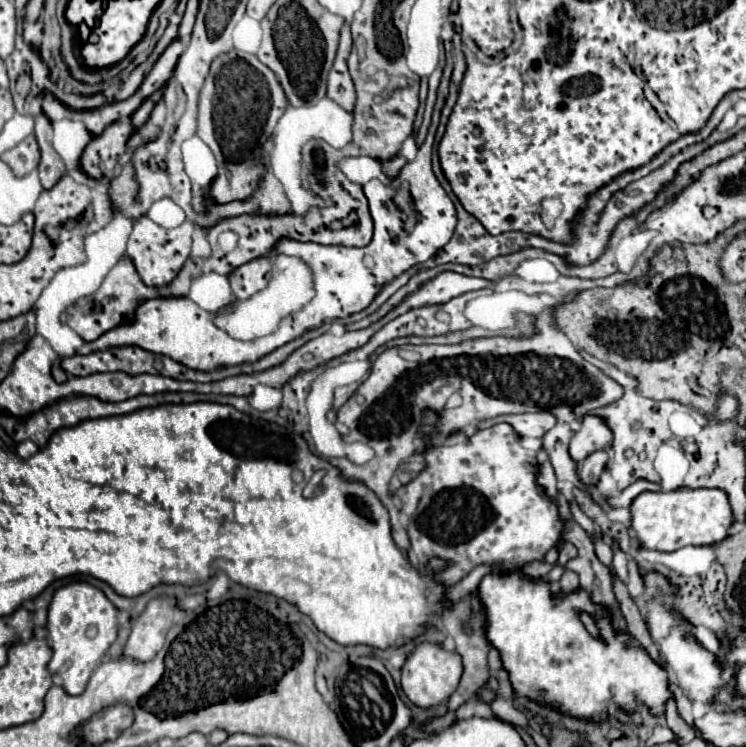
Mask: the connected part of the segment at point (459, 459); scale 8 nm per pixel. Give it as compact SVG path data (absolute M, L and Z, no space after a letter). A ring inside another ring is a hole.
M496 424L486 430L478 430L462 444L452 446L428 446L426 470L420 472L408 486L402 486L396 496L408 516L410 548L408 558L414 566L424 570L428 558L438 556L450 562L450 566L438 574L438 580L446 586L460 582L478 564L502 564L502 570L518 570L526 562L542 560L544 554L556 546L562 536L562 522L556 510L556 502L550 500L536 484L538 462L536 454L524 450L510 424Z

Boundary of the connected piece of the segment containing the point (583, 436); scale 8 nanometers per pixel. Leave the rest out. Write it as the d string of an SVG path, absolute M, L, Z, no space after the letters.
M584 416L582 428L570 440L570 456L574 462L582 462L586 454L594 450L604 450L612 444L610 428L596 416Z

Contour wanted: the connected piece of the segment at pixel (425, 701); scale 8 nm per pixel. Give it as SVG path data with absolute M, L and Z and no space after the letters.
M422 642L416 646L416 650L408 656L406 664L402 666L402 690L412 704L420 708L432 708L450 698L450 694L458 688L460 676L462 676L462 662L458 654L450 654L436 644Z

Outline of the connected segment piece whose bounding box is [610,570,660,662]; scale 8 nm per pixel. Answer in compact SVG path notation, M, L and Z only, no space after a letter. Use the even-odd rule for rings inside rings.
M610 570L610 574L612 574L614 596L616 596L618 604L620 604L620 612L622 612L622 616L624 616L624 620L626 620L626 628L628 628L628 632L630 632L630 634L632 634L632 636L634 636L634 638L636 638L636 640L648 650L648 654L650 654L654 660L660 662L658 648L656 648L656 644L650 640L648 628L646 628L646 620L642 618L638 606L634 604L632 596L628 594L626 584L624 584L620 578L614 578L614 570Z

